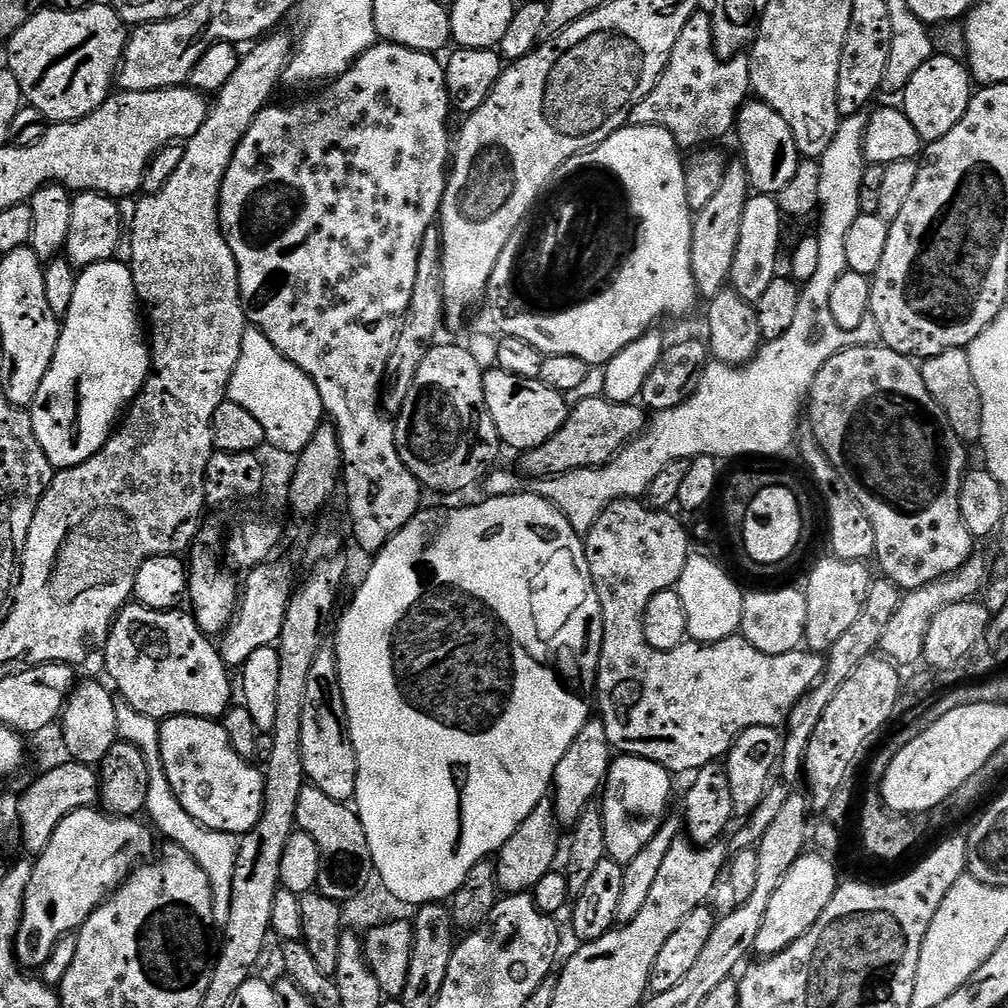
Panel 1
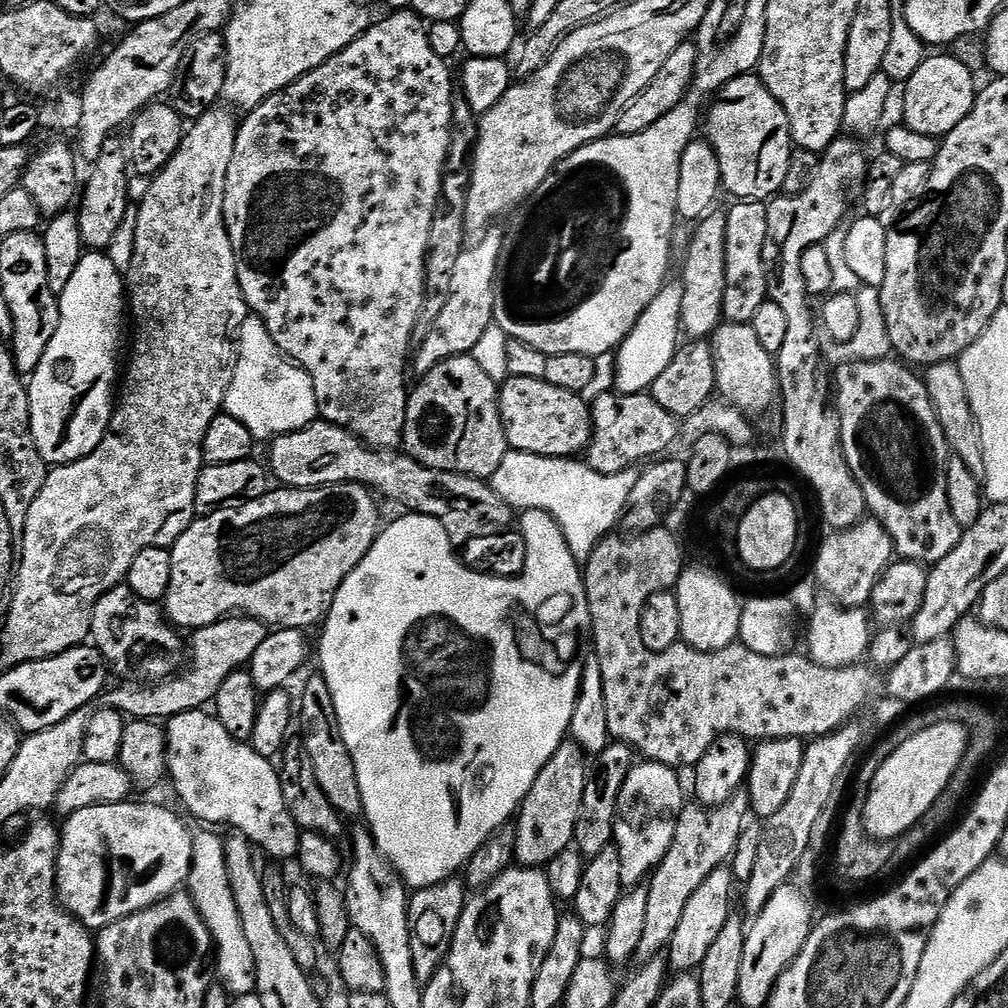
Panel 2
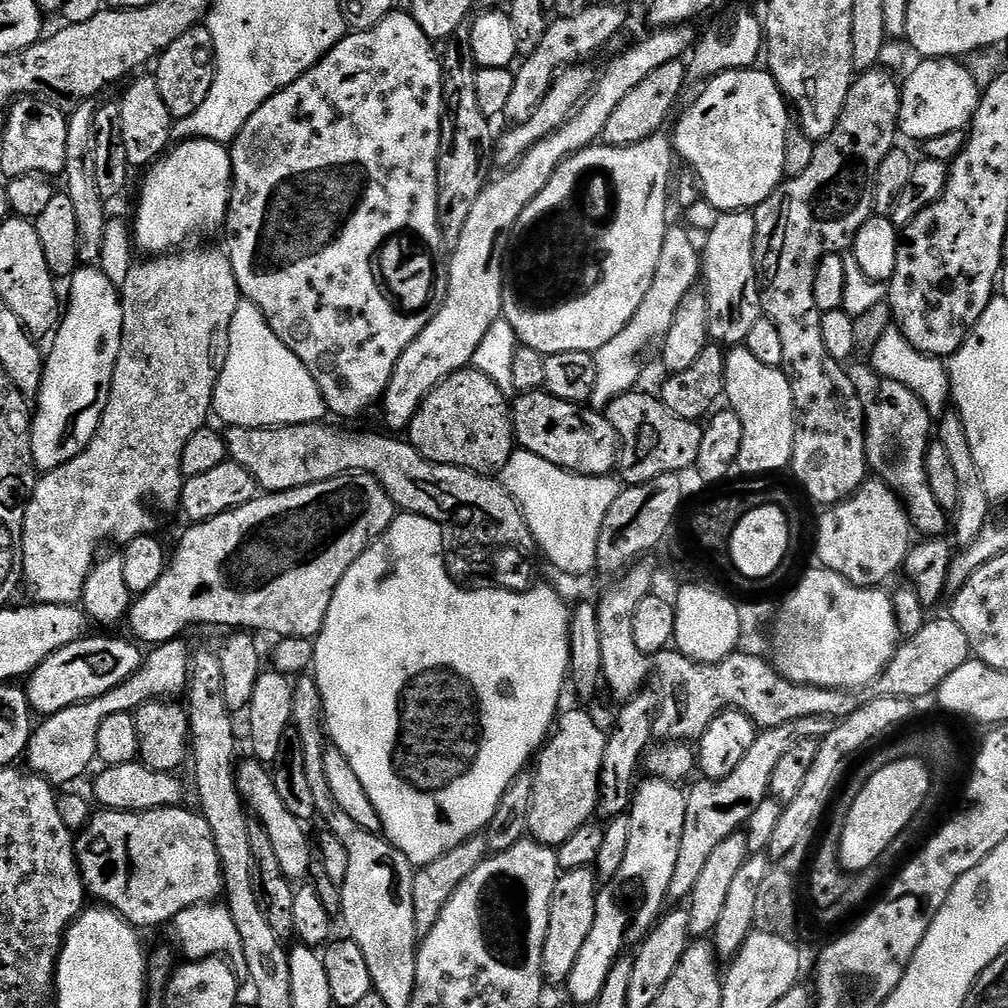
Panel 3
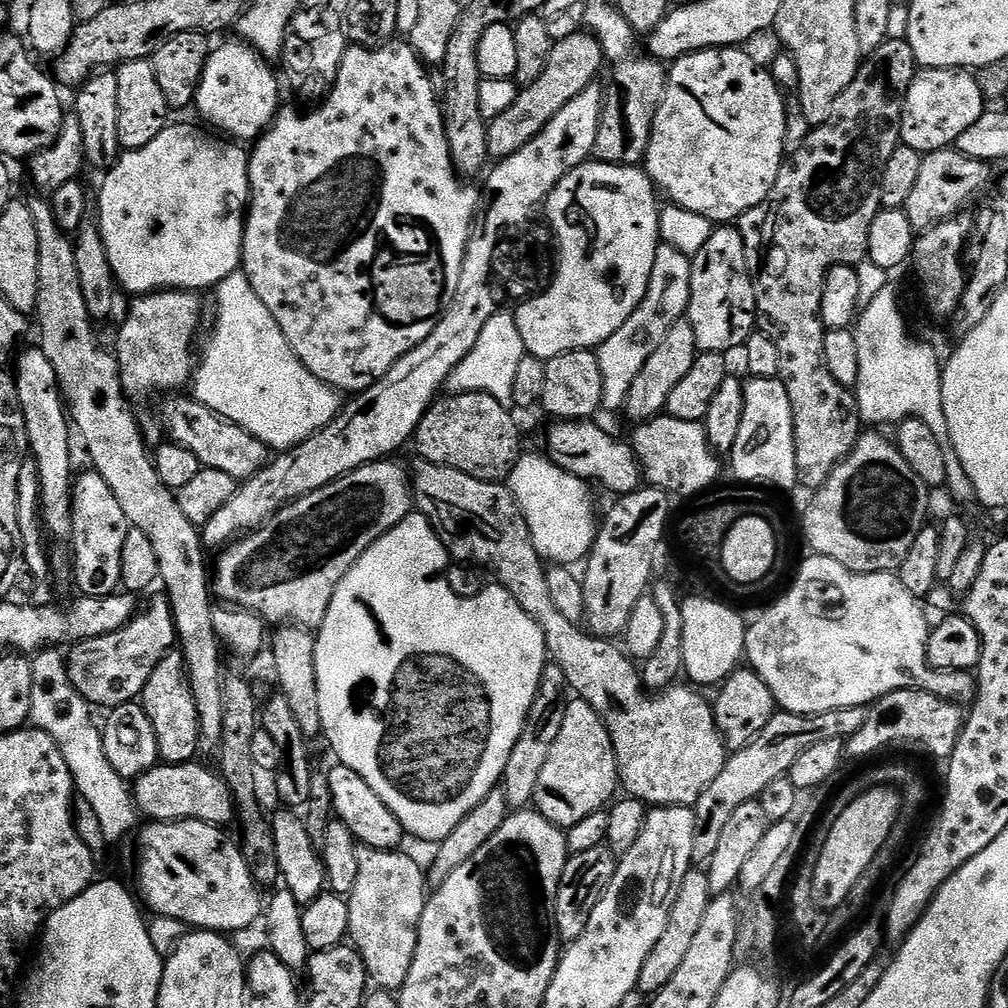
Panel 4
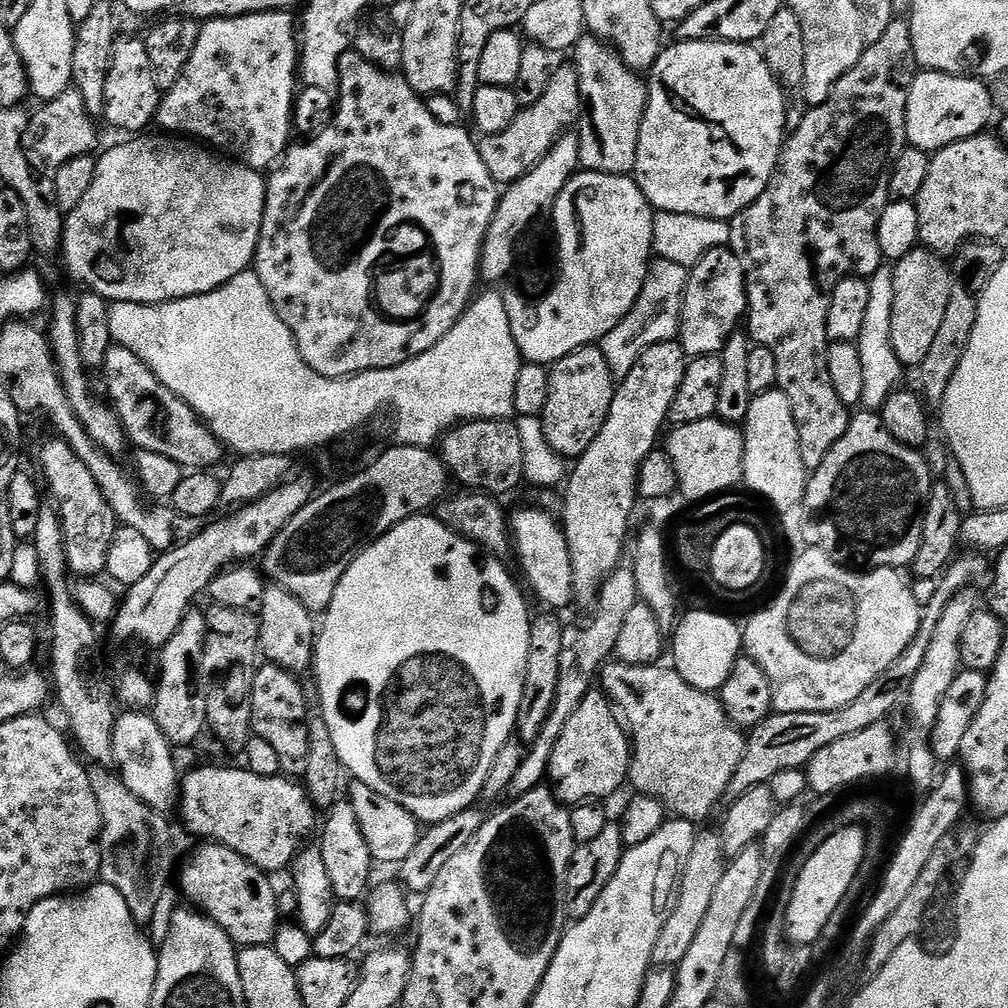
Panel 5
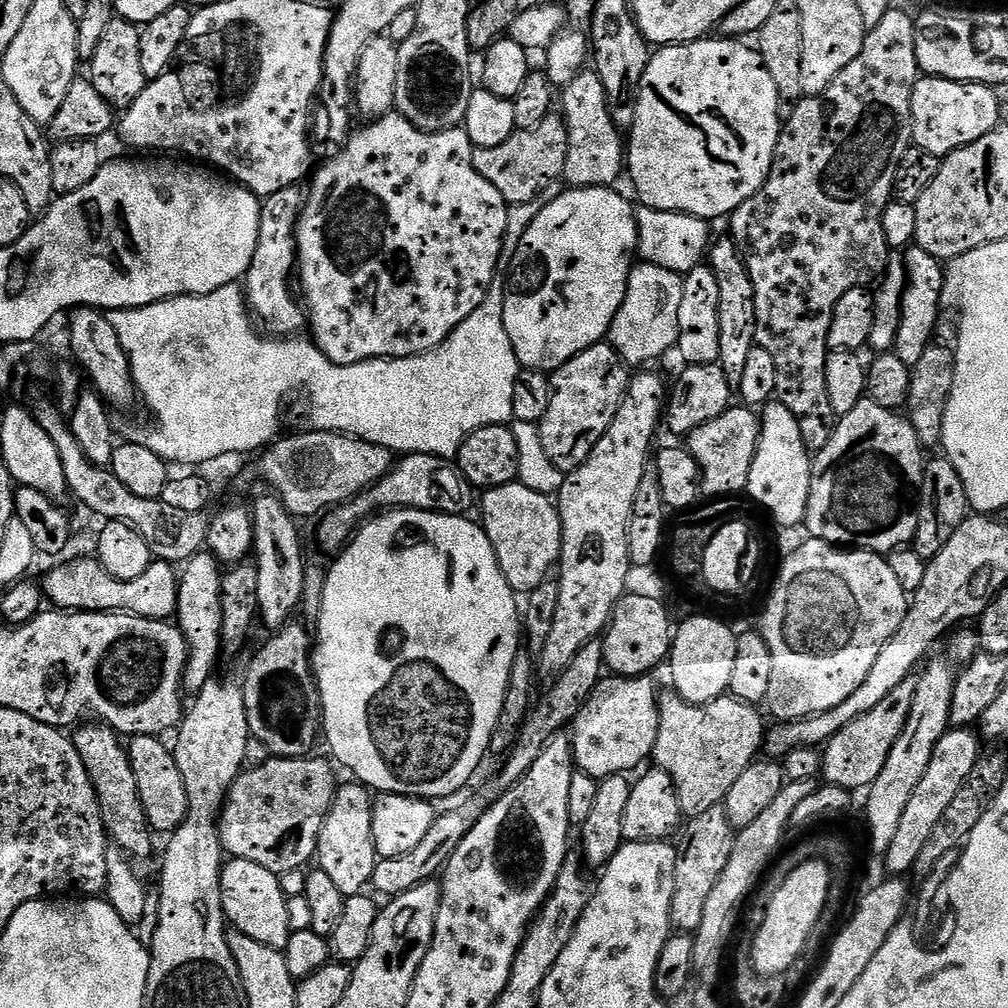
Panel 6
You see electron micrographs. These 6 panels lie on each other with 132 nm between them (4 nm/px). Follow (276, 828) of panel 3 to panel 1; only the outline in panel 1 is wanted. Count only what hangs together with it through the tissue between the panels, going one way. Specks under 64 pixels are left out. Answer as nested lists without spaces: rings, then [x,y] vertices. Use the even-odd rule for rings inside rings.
[[[174,716],[164,720],[160,749],[166,778],[190,818],[237,838],[255,828],[264,805],[264,773],[230,746],[230,734],[219,719]]]

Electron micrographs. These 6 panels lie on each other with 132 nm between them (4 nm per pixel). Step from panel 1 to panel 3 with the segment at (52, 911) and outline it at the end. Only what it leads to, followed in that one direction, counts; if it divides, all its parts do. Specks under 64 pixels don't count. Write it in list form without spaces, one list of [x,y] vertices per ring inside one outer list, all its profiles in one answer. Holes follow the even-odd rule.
[[[177,806],[174,808],[155,808],[149,812],[114,812],[111,810],[100,810],[95,813],[85,825],[83,831],[75,837],[76,841],[76,860],[80,863],[80,873],[84,879],[84,887],[87,895],[92,896],[93,901],[99,902],[103,907],[112,909],[127,920],[133,928],[143,930],[143,928],[152,928],[155,924],[167,925],[178,914],[182,914],[182,910],[186,910],[195,904],[203,904],[212,902],[223,893],[224,875],[220,869],[220,859],[218,858],[218,850],[214,846],[214,834],[210,834],[210,826],[206,822],[206,818],[200,815],[199,811],[188,809],[188,806]]]

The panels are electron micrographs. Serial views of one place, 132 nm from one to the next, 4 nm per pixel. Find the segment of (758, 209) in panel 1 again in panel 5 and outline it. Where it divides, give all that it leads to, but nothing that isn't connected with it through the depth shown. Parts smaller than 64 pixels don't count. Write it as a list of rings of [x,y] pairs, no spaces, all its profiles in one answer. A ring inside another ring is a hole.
[[[731,247],[714,248],[693,264],[688,274],[686,290],[682,298],[680,311],[680,345],[684,347],[685,357],[715,356],[724,347],[731,336],[741,327],[748,311],[748,295],[744,289],[744,271],[742,262],[732,253]]]

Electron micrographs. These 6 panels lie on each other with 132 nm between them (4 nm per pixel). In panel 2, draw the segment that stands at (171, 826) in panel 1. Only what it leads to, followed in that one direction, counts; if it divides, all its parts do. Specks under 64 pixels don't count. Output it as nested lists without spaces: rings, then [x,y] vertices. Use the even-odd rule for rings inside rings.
[[[197,831],[192,837],[192,869],[188,875],[186,891],[212,935],[214,968],[215,971],[216,968],[220,971],[219,983],[237,997],[250,996],[256,991],[254,950],[250,950],[250,942],[246,942],[246,934],[242,931],[242,918],[238,918],[238,905],[234,903],[234,890],[230,890],[224,840],[212,833],[215,831],[204,831],[208,832]]]

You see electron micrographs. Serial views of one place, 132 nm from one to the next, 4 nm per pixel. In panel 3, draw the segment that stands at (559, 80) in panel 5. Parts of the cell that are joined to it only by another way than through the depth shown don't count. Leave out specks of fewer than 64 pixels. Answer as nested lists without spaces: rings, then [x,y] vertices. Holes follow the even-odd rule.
[[[594,2],[582,14],[575,18],[562,18],[556,16],[551,21],[538,44],[538,50],[534,54],[523,57],[515,69],[514,87],[510,98],[506,101],[506,110],[502,114],[503,119],[508,119],[509,125],[524,124],[542,106],[542,98],[550,90],[550,86],[556,81],[557,75],[566,68],[581,62],[591,61],[591,56],[599,48],[604,48],[620,31],[628,24],[628,12],[620,4],[600,4]]]

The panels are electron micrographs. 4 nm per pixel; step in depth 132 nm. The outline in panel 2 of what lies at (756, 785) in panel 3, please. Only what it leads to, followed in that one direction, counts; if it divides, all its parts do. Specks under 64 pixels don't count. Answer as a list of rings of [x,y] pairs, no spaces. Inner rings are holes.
[[[744,790],[737,792],[734,798],[730,798],[730,802],[722,802],[713,808],[695,802],[685,803],[674,826],[674,842],[670,842],[666,858],[662,858],[646,884],[646,927],[642,930],[638,953],[641,961],[651,960],[667,949],[668,943],[674,938],[674,930],[678,930],[686,902],[690,902],[698,886],[710,878],[714,869],[725,867],[731,861],[732,852],[738,846],[738,838],[742,838],[745,828],[749,827],[751,810],[752,804]]]

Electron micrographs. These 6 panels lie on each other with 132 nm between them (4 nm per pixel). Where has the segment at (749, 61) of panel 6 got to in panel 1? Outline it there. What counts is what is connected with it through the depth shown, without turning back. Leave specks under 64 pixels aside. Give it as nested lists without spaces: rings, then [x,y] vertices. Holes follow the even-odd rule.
[[[763,102],[745,103],[740,109],[740,118],[736,121],[735,135],[740,135],[740,152],[742,162],[748,171],[749,185],[760,194],[777,194],[798,172],[802,157],[786,126],[782,114],[775,112],[770,105]]]

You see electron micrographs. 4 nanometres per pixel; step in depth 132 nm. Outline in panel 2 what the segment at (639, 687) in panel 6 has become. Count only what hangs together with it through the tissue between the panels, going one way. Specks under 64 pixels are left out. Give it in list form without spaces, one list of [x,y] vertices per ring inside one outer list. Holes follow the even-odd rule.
[[[565,742],[542,766],[542,774],[534,778],[530,794],[526,794],[520,811],[514,820],[516,829],[516,850],[514,860],[526,868],[543,869],[544,865],[562,854],[562,850],[573,847],[574,822],[578,822],[578,806],[582,802],[582,790],[586,790],[589,761],[578,745]]]

